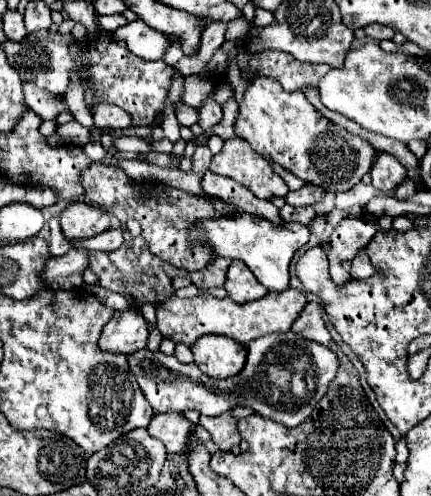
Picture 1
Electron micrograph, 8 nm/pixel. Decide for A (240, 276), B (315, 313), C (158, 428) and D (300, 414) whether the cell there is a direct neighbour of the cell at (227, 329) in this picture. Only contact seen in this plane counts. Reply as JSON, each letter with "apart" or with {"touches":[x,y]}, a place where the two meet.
{"A":{"touches":[245,302]},"B":{"touches":[299,314]},"C":"apart","D":{"touches":[268,334]}}

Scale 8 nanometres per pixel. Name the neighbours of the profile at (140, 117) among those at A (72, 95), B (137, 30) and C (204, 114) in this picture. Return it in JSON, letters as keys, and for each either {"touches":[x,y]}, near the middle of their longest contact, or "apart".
{"A":{"touches":[70,82]},"B":{"touches":[131,51]},"C":"apart"}

